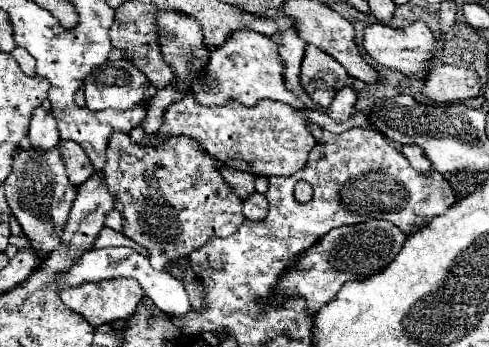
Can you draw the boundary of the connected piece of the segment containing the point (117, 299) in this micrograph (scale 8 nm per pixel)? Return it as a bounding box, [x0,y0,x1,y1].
[60,278,144,326]

